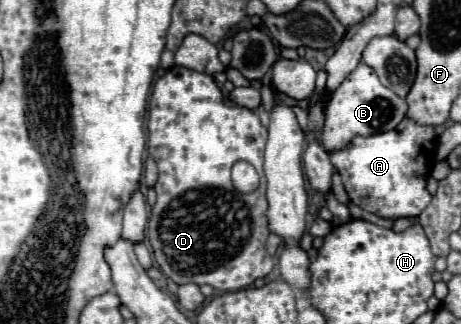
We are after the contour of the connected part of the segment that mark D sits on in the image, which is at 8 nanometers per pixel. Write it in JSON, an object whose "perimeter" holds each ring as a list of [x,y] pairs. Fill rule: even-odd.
{"perimeter":[[[174,65],[156,81],[148,109],[148,153],[158,165],[158,181],[154,185],[158,199],[150,209],[148,241],[160,271],[174,283],[208,283],[218,291],[238,291],[272,271],[274,261],[266,251],[270,229],[266,219],[266,179],[262,173],[267,139],[267,128],[258,115],[246,107],[226,103],[210,75]],[[238,161],[246,161],[258,171],[262,181],[256,191],[238,193],[234,189],[230,169]]]}

